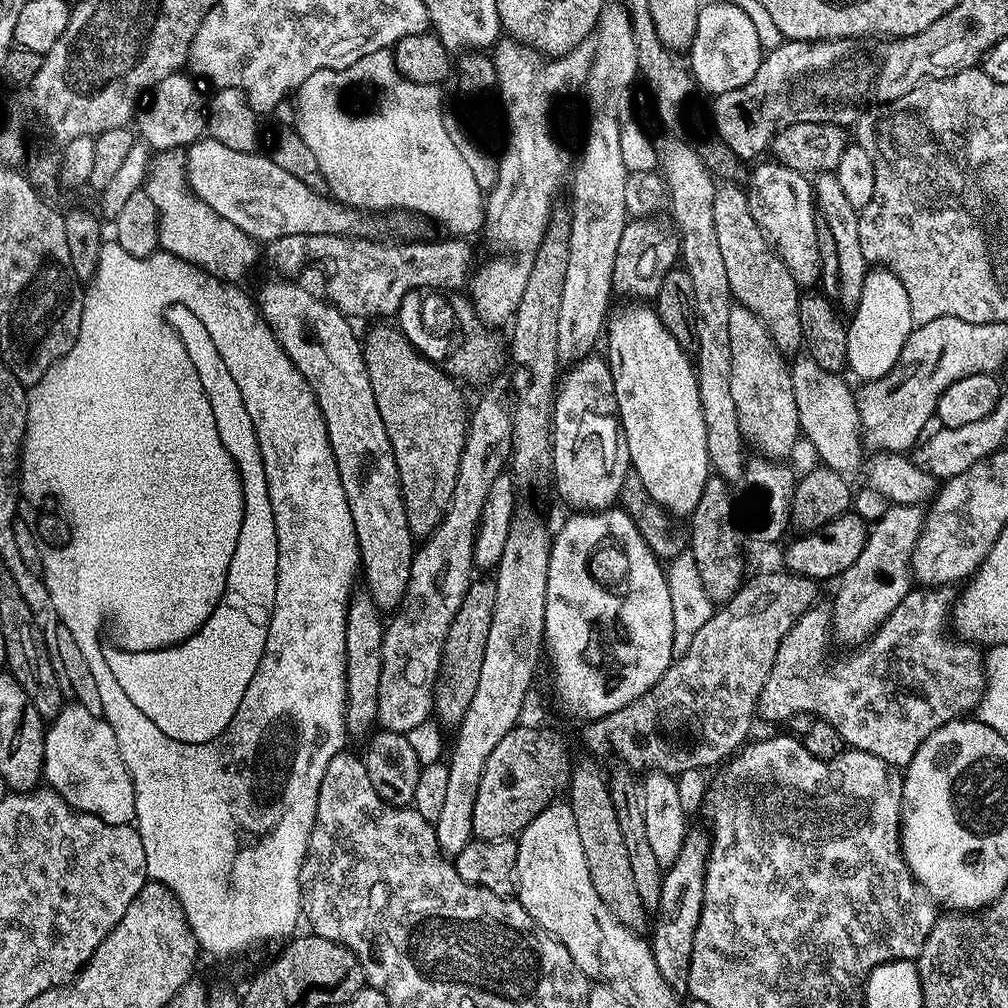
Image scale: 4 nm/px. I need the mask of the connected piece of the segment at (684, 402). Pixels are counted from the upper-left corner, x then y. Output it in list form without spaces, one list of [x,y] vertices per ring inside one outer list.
[[[651,307],[636,308],[614,323],[612,333],[608,336],[608,344],[616,351],[612,385],[627,459],[628,456],[632,459],[631,467],[638,474],[638,478],[642,478],[642,486],[646,486],[650,498],[658,502],[658,506],[662,506],[673,517],[691,517],[710,477],[706,422],[702,418],[698,394],[700,383],[696,380],[693,361],[688,361],[689,353],[680,347]]]

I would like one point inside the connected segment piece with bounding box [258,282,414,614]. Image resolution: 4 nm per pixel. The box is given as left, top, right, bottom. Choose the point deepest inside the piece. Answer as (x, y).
(316, 335)

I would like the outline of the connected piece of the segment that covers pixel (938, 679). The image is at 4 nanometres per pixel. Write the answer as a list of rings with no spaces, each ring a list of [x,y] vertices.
[[[910,590],[874,635],[855,653],[852,659],[852,676],[844,676],[844,692],[848,696],[836,696],[840,704],[852,705],[856,712],[832,712],[829,721],[839,728],[845,745],[857,752],[869,752],[887,761],[890,766],[903,770],[908,767],[918,746],[935,728],[963,717],[977,707],[984,691],[984,667],[979,647],[967,642],[947,640],[942,630],[946,624],[946,604],[936,590]]]

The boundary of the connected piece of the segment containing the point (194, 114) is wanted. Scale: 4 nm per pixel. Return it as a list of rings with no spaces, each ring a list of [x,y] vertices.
[[[179,72],[164,78],[152,90],[152,104],[137,115],[136,130],[139,139],[153,151],[177,151],[190,145],[203,137],[207,129],[207,119],[204,117],[202,100],[196,83],[187,73]]]

